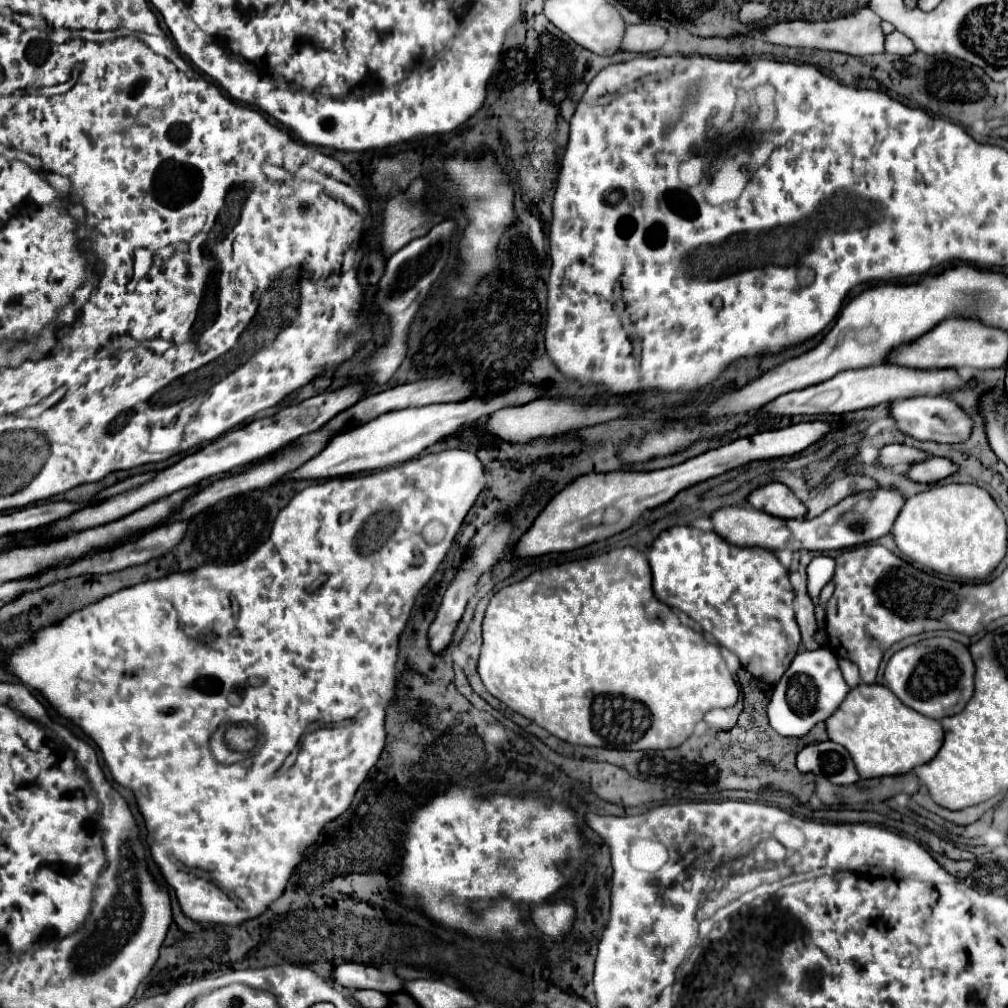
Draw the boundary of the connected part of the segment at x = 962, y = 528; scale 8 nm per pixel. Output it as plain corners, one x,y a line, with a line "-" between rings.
945,484
907,498
893,536
907,558
959,582
985,580
1007,554
1005,516
991,494
973,484

